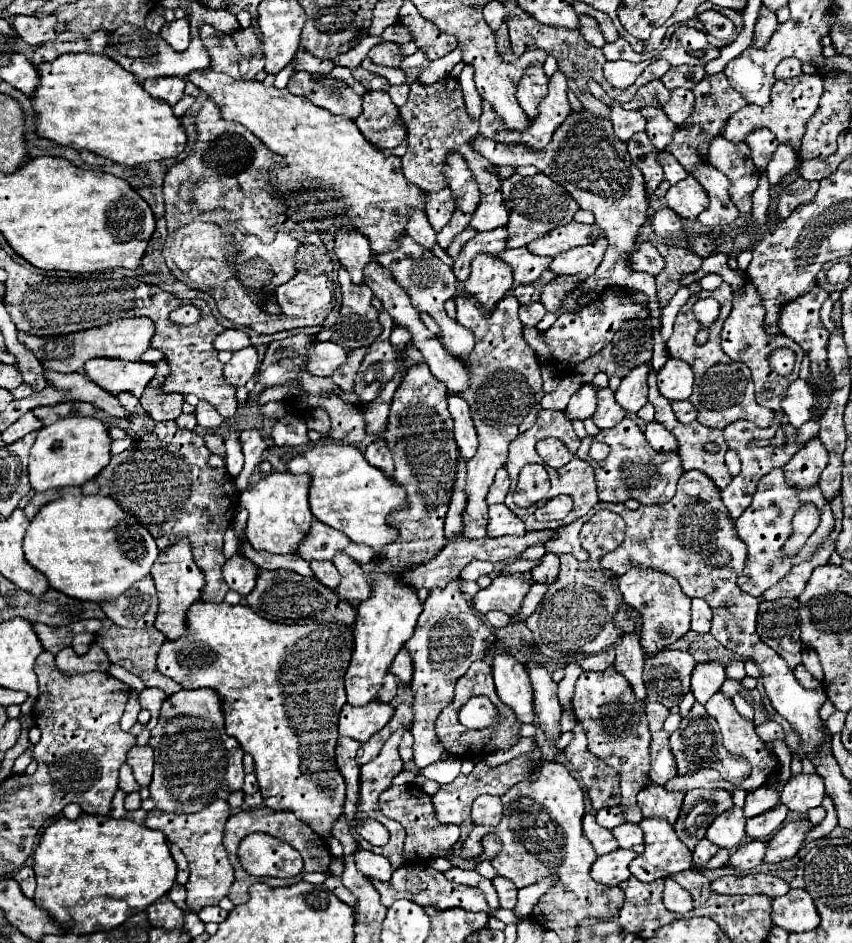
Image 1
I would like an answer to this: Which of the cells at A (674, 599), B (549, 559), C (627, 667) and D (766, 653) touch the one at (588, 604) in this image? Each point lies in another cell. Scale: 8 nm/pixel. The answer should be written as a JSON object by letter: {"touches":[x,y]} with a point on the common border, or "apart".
{"A":{"touches":[620,592]},"B":{"touches":[558,569]},"C":{"touches":[618,639]},"D":{"touches":[610,570]}}

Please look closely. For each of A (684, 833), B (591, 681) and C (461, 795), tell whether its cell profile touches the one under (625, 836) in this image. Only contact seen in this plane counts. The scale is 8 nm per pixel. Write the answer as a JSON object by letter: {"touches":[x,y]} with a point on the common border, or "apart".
{"A":"apart","B":{"touches":[631,821]},"C":"apart"}

